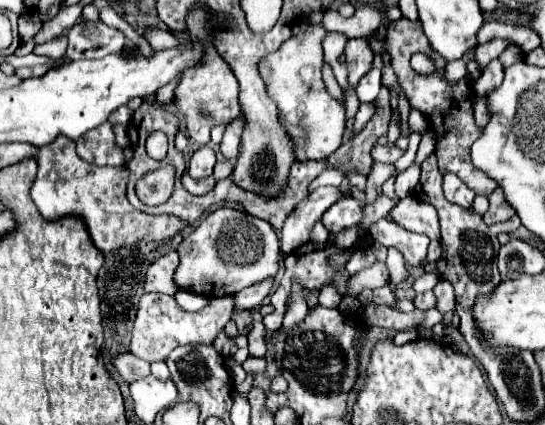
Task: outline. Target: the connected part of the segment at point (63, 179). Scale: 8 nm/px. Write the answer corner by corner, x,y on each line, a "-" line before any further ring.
60,135
60,139
54,139
52,143
48,143
48,147
42,147
38,151
36,163
38,163
38,177
32,185
32,199
34,199
40,215
46,221
56,221
56,219
64,219
64,217
82,219
92,243
102,253
110,253
120,247
132,247
138,241
166,241
166,239
180,235
188,227
188,223
182,221
180,217
146,215
146,213
136,211
126,199
126,183
128,183
128,175
130,175
128,167
126,165
124,167
100,167
100,165
88,163
78,157
72,139
64,139
64,135

